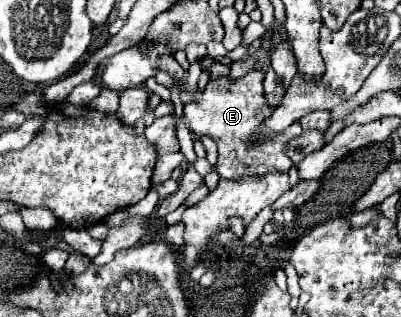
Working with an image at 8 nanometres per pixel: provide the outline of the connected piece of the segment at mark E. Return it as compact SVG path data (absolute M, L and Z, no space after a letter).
M251 70L241 78L229 78L229 76L217 76L211 78L207 84L205 94L197 102L189 102L183 108L185 122L193 134L207 134L211 136L219 146L219 158L215 164L215 170L221 178L237 180L241 176L249 174L265 174L265 172L289 172L293 166L291 158L285 154L285 146L297 136L301 136L303 128L299 122L293 122L289 130L283 130L281 134L271 134L265 138L265 142L249 142L253 130L269 118L273 108L267 104L263 94L263 70Z

